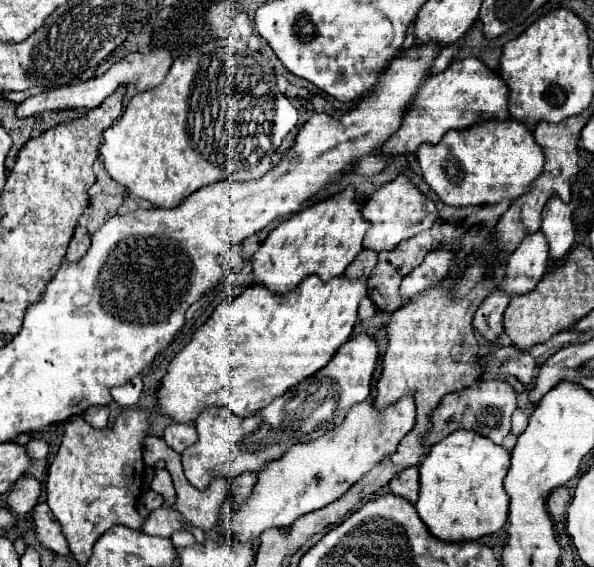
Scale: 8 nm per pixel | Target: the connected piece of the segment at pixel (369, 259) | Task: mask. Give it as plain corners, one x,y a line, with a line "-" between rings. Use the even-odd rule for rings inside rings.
362,250
362,252
354,258
354,262
348,266
346,276
352,278
352,282
358,282
358,280
366,282
368,276
370,276
370,272
374,270
374,266
376,266
376,252
372,252
372,250

